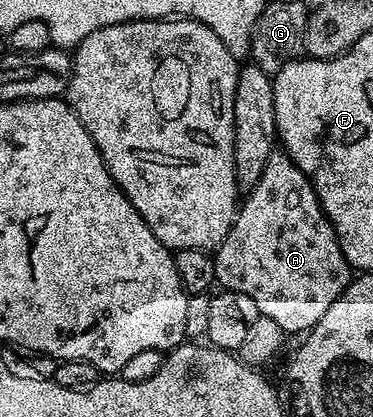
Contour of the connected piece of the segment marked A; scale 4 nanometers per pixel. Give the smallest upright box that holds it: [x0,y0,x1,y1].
[213,152,351,336]

